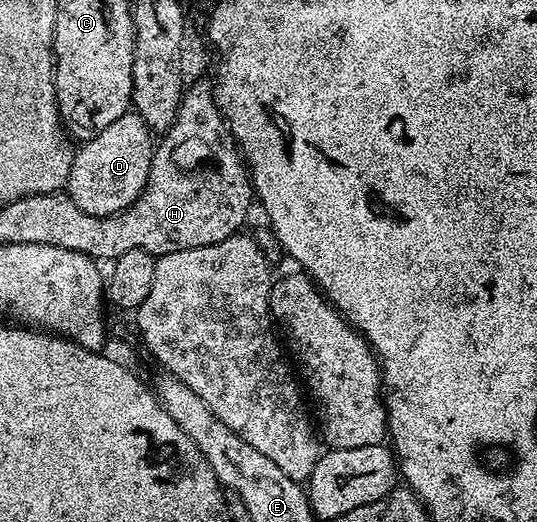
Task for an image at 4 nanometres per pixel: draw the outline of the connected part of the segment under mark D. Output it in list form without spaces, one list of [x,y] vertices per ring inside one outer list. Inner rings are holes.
[[[130,112],[78,146],[81,147],[76,147],[67,183],[69,198],[75,200],[83,212],[100,218],[126,210],[143,192],[151,172],[155,138],[149,125],[138,114]]]

